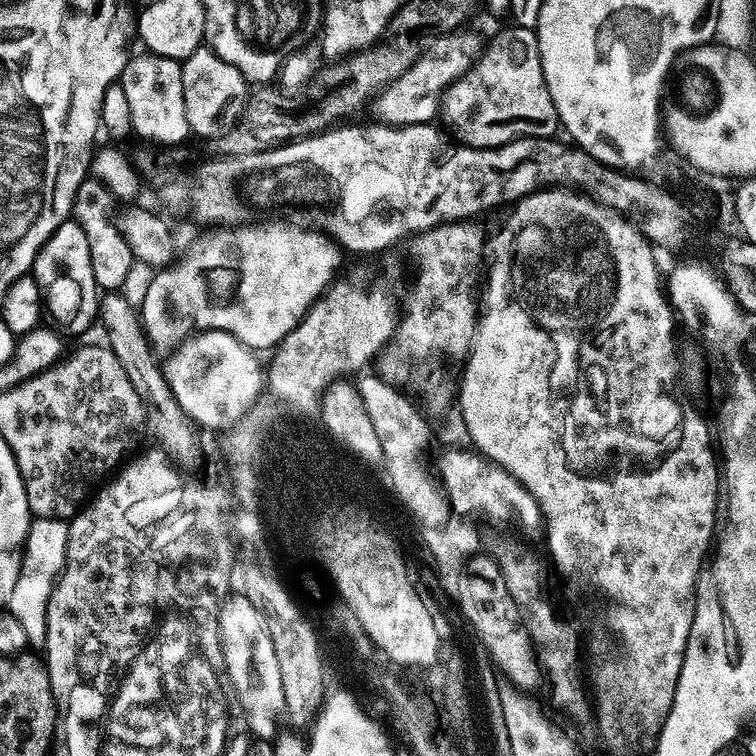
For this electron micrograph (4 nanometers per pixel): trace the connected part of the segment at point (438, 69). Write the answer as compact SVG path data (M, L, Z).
M462 30L459 32L451 33L448 38L448 42L451 42L451 44L446 45L442 50L442 55L440 54L434 54L432 56L428 56L428 54L422 54L418 58L418 62L414 62L414 66L410 66L410 70L406 70L406 74L402 74L402 78L398 78L393 82L389 88L385 88L383 92L380 93L378 97L378 103L380 103L380 116L379 119L383 121L385 125L388 126L399 126L402 124L427 124L431 123L436 117L434 117L436 114L439 115L442 101L443 101L443 95L447 91L447 88L453 84L458 78L462 76L466 72L466 70L469 69L470 65L473 63L473 61L483 52L484 49L484 38L481 38L480 35L474 33L474 32L464 32L468 30Z

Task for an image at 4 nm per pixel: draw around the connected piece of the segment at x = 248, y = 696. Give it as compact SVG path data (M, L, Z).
M232 596L220 607L220 647L223 653L222 668L228 671L228 680L240 699L240 708L248 715L248 728L257 736L257 741L272 742L278 735L276 723L285 715L284 695L282 694L282 674L278 671L278 657L274 655L274 642L266 626L266 618L258 610L255 599L248 596Z

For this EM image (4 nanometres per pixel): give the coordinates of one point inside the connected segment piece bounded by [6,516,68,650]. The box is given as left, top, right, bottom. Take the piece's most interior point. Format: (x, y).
(43, 556)

